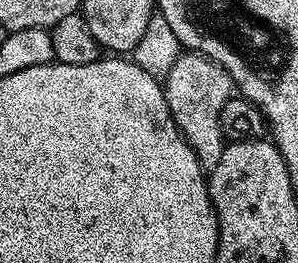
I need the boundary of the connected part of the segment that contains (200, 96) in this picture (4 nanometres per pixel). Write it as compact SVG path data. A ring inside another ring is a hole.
M186 51L177 57L171 70L163 78L163 87L167 106L171 110L171 118L175 118L175 126L183 134L183 138L195 150L195 158L199 158L199 166L206 174L215 170L219 158L223 158L223 150L227 143L221 129L221 111L228 100L235 95L233 79L213 60L200 56L198 52Z

